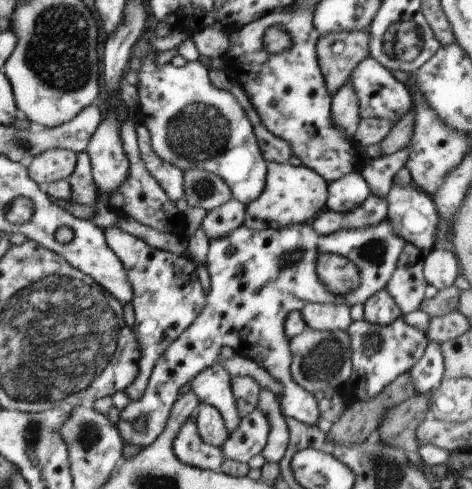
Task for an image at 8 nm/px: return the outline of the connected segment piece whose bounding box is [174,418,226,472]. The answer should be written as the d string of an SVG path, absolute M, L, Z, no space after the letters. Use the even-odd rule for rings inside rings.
M194 418L178 433L174 441L174 452L184 464L216 472L222 471L222 465L226 460L222 448L203 441Z

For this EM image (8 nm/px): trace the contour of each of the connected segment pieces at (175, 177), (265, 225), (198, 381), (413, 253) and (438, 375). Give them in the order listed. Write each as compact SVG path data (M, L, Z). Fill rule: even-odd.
M136 123L136 130L139 136L143 161L146 163L149 173L161 184L168 198L173 202L186 199L186 189L184 188L184 170L179 166L165 161L152 146L152 134L148 127L141 123Z
M296 161L280 163L268 162L268 180L262 196L246 205L246 222L248 228L263 231L279 229L288 225L312 222L327 209L329 190L328 182L323 176L307 165Z
M219 361L192 381L191 390L195 392L200 403L217 408L225 420L227 429L233 432L239 427L242 417L237 412L231 380L232 375Z
M407 243L399 256L396 271L384 289L403 315L418 309L424 300L427 287L423 276L424 256L421 249Z
M428 342L424 354L408 371L408 376L417 395L429 395L440 384L444 378L444 362L437 343Z

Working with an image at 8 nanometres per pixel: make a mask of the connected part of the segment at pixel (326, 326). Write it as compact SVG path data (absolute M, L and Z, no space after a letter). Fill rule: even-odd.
M310 303L301 311L307 326L323 331L348 331L352 326L352 308L342 304Z

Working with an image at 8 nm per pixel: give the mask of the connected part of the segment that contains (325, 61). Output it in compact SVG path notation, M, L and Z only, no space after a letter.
M366 30L336 32L320 36L317 52L331 95L350 82L353 68L369 57Z

